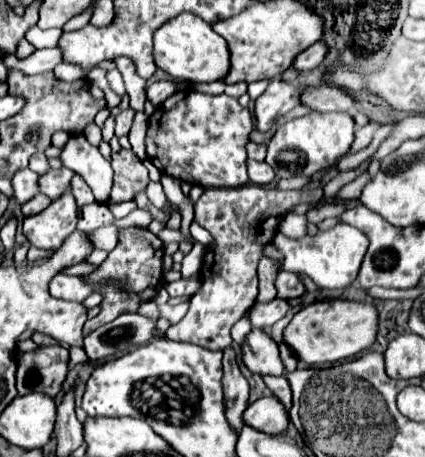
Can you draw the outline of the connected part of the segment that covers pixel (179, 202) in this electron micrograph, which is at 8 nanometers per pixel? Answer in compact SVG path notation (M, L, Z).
M163 174L161 184L163 184L163 190L165 196L167 196L167 200L169 200L169 202L175 202L175 204L181 208L183 222L181 222L180 231L186 237L189 237L191 235L189 230L190 224L194 220L194 203L189 200L188 196L183 194L181 181L179 179Z

